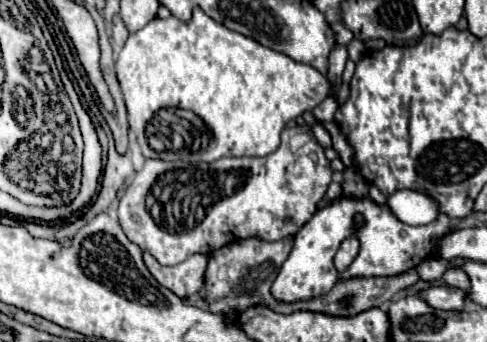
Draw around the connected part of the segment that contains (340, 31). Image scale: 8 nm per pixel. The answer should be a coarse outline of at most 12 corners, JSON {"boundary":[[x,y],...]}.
{"boundary":[[332,23],[336,43],[348,45],[352,39],[344,23]]}

